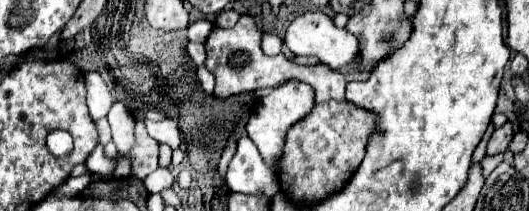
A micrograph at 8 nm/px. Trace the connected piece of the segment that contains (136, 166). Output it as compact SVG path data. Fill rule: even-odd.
M139 120L135 124L135 146L131 150L131 172L135 178L145 180L153 170L157 170L159 158L159 144L149 138L145 124Z

